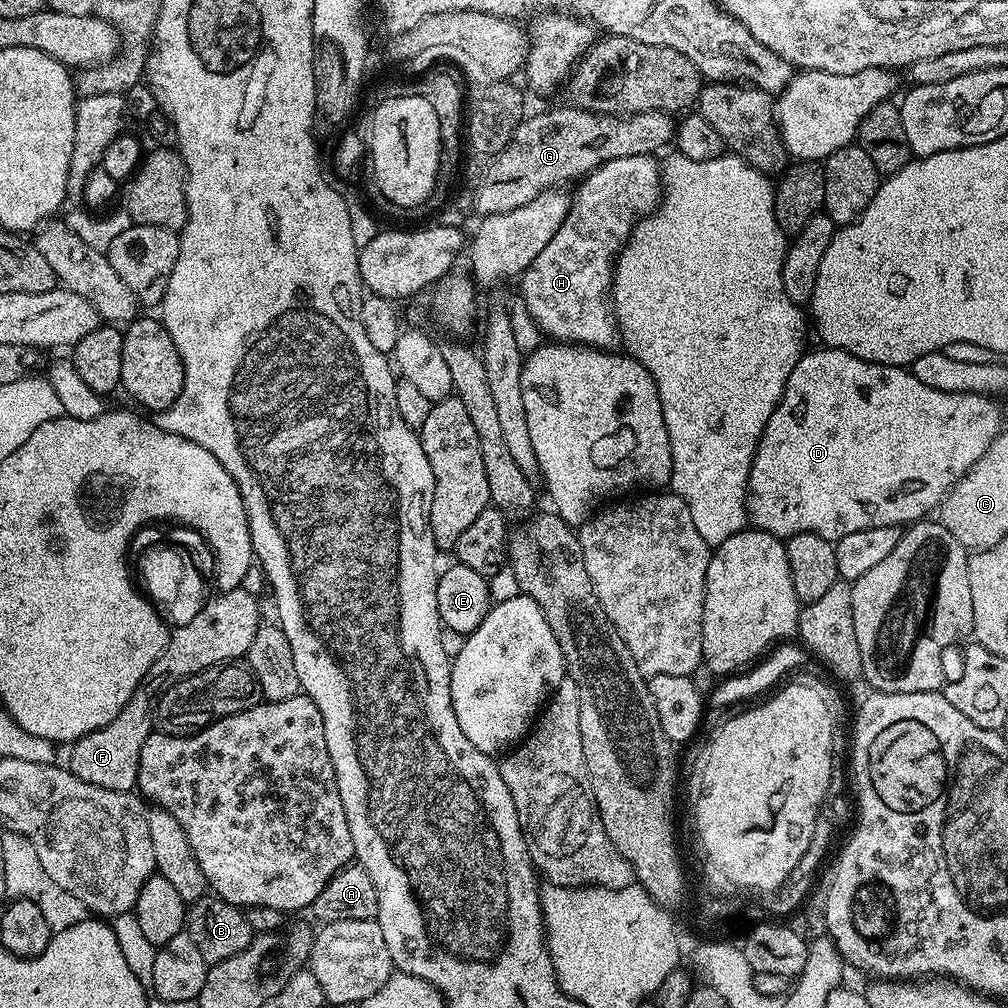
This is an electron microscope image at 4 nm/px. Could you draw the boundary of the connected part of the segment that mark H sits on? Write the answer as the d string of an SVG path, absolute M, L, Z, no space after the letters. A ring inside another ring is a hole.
M631 156L630 158L614 158L602 167L595 168L579 185L576 196L571 197L568 213L558 226L558 234L546 242L546 247L534 262L519 277L519 299L526 306L533 325L545 332L552 342L578 344L601 350L615 349L618 344L618 329L616 317L610 307L612 291L612 273L616 257L624 249L628 237L632 234L639 220L656 211L662 199L662 168L657 157Z

